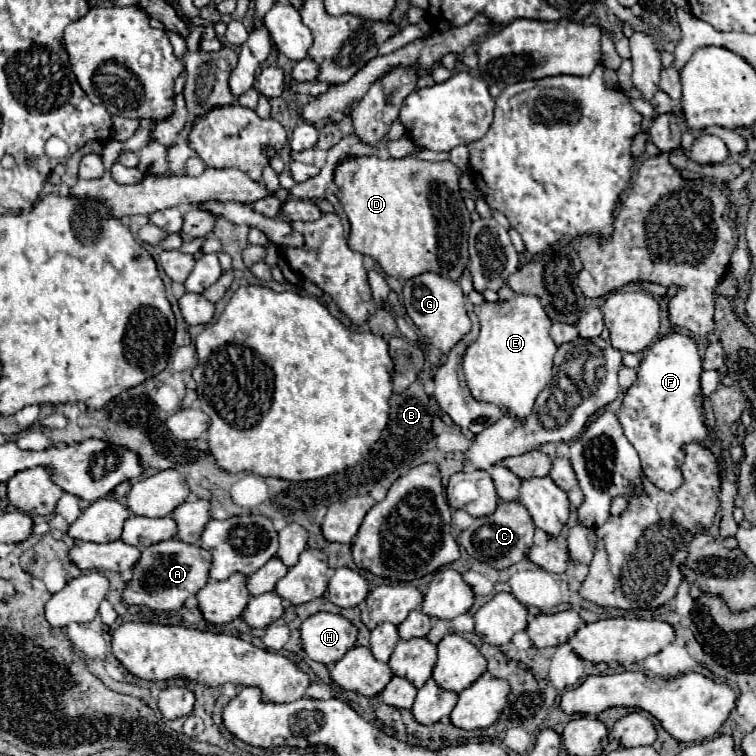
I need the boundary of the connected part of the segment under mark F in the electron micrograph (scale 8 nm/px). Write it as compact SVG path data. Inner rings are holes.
M671 328L669 334L645 350L645 358L637 372L637 386L631 386L625 392L623 406L619 410L619 422L627 440L639 452L645 476L667 492L683 484L679 470L683 462L681 446L689 442L703 444L707 440L707 428L703 424L705 410L701 406L703 396L699 392L701 372L701 356L695 340L689 334L681 334Z

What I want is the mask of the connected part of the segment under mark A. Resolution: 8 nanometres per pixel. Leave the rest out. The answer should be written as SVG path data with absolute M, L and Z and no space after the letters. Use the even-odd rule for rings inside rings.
M179 538L163 540L143 550L139 564L133 568L133 578L123 590L125 604L145 604L159 612L171 612L185 604L187 596L197 594L209 582L211 552L195 544L183 544Z

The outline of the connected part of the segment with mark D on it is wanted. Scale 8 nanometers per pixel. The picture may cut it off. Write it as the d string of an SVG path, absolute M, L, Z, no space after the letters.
M347 156L343 158L337 166L335 166L335 186L339 190L339 200L341 200L341 206L349 218L349 224L351 224L351 234L349 234L349 246L355 250L355 252L361 252L361 254L369 254L381 268L387 276L393 276L393 278L399 278L399 280L407 280L407 278L413 278L413 276L419 276L421 272L439 272L441 276L447 276L451 280L459 280L463 268L467 266L469 262L469 254L467 254L467 234L469 234L469 226L471 226L471 216L469 216L469 210L465 208L463 204L463 196L459 192L459 184L457 184L457 178L459 178L461 170L453 164L453 162L427 162L427 160L419 160L419 158L413 158L413 156L405 156L405 158L379 158L379 156Z

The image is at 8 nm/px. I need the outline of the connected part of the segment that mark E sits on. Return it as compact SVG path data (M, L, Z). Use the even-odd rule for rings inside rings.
M515 294L511 300L483 302L475 306L481 322L477 340L465 350L463 372L467 362L467 386L477 400L505 406L511 414L525 418L533 410L537 394L553 378L555 342L549 336L551 320L537 296Z

